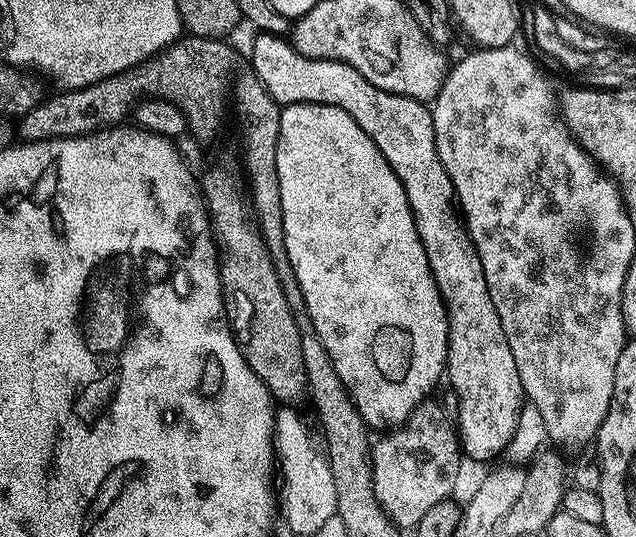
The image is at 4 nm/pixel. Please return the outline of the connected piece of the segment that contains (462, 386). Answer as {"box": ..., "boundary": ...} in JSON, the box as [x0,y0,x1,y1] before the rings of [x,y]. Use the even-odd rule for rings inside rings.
{"box":[250,32,524,457],"boundary":[[[259,32],[257,36],[258,38],[255,39],[254,46],[250,49],[250,61],[254,64],[251,65],[252,72],[258,76],[260,83],[264,83],[268,95],[272,95],[272,99],[282,107],[301,103],[303,105],[331,105],[332,107],[340,107],[344,111],[348,111],[348,115],[352,115],[352,119],[356,119],[356,123],[360,123],[360,127],[364,127],[364,131],[372,139],[372,143],[376,143],[376,147],[380,147],[384,159],[388,159],[392,171],[396,171],[400,183],[404,183],[406,194],[408,195],[408,203],[412,207],[416,231],[424,243],[424,251],[428,255],[428,263],[432,267],[432,275],[436,279],[436,287],[441,291],[442,298],[446,304],[446,314],[448,315],[450,330],[448,331],[448,355],[446,356],[445,376],[448,378],[448,381],[450,377],[451,387],[458,392],[458,411],[464,425],[464,427],[462,426],[463,444],[465,446],[467,444],[480,457],[494,457],[501,449],[503,452],[509,446],[510,440],[514,438],[514,432],[520,423],[520,415],[522,414],[524,394],[522,384],[520,383],[520,371],[516,371],[516,359],[512,359],[512,347],[508,347],[508,339],[504,339],[504,327],[500,327],[500,315],[496,315],[496,307],[492,307],[492,295],[488,295],[488,283],[484,283],[484,267],[480,267],[480,255],[476,255],[476,247],[468,235],[466,222],[462,220],[462,214],[456,204],[452,179],[448,175],[448,171],[444,171],[444,163],[440,163],[440,155],[436,151],[436,143],[434,142],[433,112],[421,101],[389,93],[372,83],[368,83],[368,79],[364,79],[364,75],[360,75],[360,71],[356,71],[351,65],[345,65],[342,61],[321,61],[320,59],[305,57],[294,50],[294,46],[289,40],[272,33]]]}

